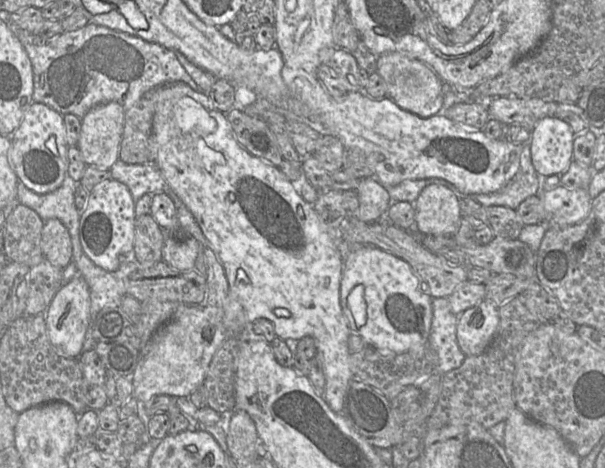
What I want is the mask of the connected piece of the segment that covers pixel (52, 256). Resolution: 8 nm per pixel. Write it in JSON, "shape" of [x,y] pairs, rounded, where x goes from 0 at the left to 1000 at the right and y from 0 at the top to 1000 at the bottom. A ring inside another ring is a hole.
{"shape":[[[94,466],[73,472],[68,500],[73,549],[94,571],[107,571],[119,558],[119,519],[112,489]]]}

